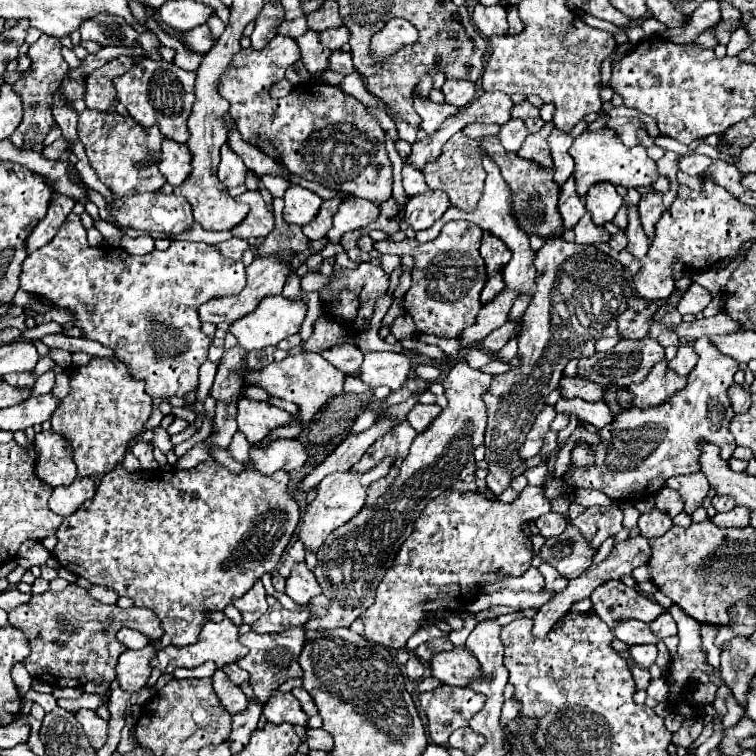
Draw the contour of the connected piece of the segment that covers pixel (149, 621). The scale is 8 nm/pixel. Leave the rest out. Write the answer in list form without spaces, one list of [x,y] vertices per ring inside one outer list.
[[[68,585],[62,593],[48,591],[34,595],[30,603],[20,605],[8,613],[8,621],[22,629],[30,639],[30,657],[26,657],[26,671],[48,685],[56,687],[82,687],[88,681],[112,683],[116,679],[116,661],[126,647],[116,639],[118,629],[136,627],[150,641],[160,641],[164,629],[158,617],[146,607],[120,609],[118,605],[104,605],[90,597],[80,585]]]

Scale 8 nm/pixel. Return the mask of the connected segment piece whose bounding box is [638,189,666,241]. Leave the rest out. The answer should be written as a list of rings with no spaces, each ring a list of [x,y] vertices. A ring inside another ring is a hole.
[[[648,191],[648,193],[642,193],[642,199],[638,203],[638,209],[640,209],[640,221],[644,225],[644,231],[648,233],[650,241],[654,239],[654,225],[658,221],[658,217],[662,215],[662,209],[664,207],[664,201],[662,201],[664,193],[662,191]]]

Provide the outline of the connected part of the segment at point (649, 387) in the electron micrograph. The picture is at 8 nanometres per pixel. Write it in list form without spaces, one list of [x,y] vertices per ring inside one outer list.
[[[660,361],[650,369],[646,381],[638,385],[630,385],[628,389],[634,389],[634,407],[646,409],[660,405],[666,397],[670,397],[670,393],[684,389],[684,385],[686,385],[686,377],[676,375],[668,367],[668,361]]]

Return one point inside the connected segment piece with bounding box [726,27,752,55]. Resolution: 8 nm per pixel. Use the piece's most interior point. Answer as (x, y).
(738, 41)

